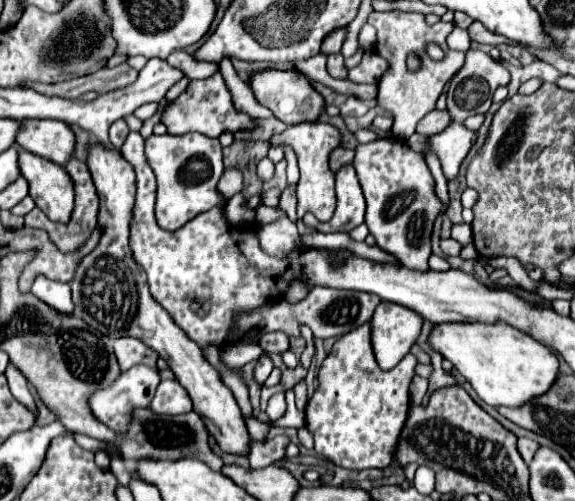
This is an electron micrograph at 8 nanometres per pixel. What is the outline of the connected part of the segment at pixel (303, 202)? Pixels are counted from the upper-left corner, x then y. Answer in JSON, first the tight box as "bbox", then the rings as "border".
{"bbox":[271,124,339,222],"border":[[[299,124],[299,126],[289,126],[283,134],[275,136],[271,144],[289,144],[299,160],[299,170],[301,178],[297,184],[297,216],[303,218],[305,212],[313,212],[321,222],[327,222],[333,212],[335,212],[335,174],[329,170],[329,154],[339,146],[339,132],[329,126],[329,124]]]}

